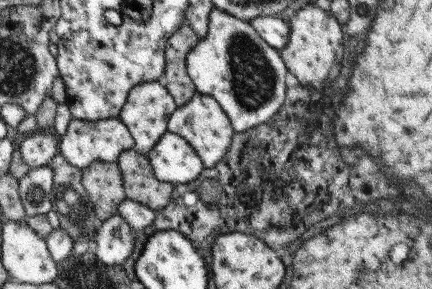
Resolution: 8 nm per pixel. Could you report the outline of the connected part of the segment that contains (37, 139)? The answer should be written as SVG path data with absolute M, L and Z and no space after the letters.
M52 130L32 132L19 146L22 162L31 169L46 166L59 154L59 138Z

